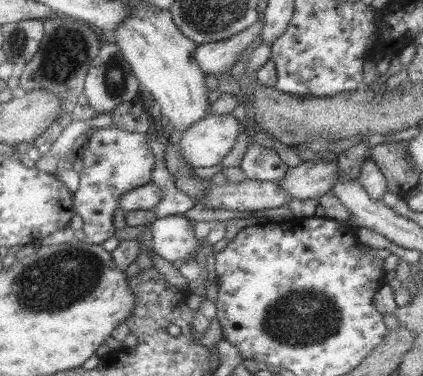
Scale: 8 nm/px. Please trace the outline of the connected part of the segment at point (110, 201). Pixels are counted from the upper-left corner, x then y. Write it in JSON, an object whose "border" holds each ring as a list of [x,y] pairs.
{"border":[[[116,127],[97,129],[90,136],[84,147],[80,187],[75,191],[76,214],[83,219],[86,241],[101,245],[114,236],[116,227],[113,215],[120,208],[120,196],[134,187],[150,183],[155,160],[149,145],[148,134],[128,132]]]}

